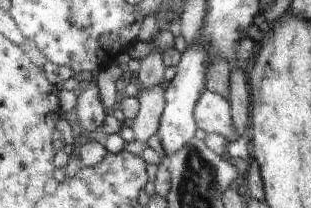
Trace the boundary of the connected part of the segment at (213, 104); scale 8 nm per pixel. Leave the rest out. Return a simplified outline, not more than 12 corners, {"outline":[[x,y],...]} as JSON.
{"outline":[[206,89],[194,109],[197,127],[240,137],[230,101]]}

